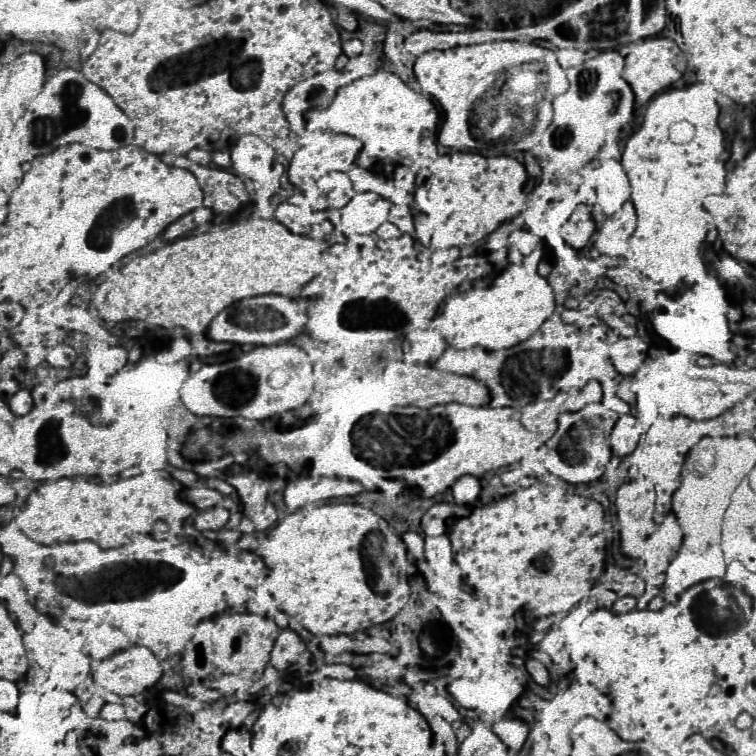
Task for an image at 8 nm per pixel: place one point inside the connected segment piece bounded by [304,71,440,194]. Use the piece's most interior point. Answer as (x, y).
(388, 117)

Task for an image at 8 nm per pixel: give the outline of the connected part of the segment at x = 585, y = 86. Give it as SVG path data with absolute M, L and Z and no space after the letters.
M618 51L596 53L578 67L568 69L570 89L554 99L554 119L540 137L540 157L544 159L544 173L556 181L590 163L596 153L634 119L634 95L630 85L622 79L624 57Z

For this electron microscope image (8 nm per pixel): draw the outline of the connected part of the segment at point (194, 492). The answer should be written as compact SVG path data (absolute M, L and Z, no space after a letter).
M190 487L190 489L182 489L180 497L188 503L192 503L198 511L214 507L222 501L222 493L218 493L216 489L206 489L206 487Z

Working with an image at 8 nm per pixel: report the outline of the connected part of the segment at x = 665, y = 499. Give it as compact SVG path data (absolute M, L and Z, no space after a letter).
M656 495L656 501L654 501L654 523L656 523L656 529L658 525L668 517L668 515L674 515L672 512L672 495Z

